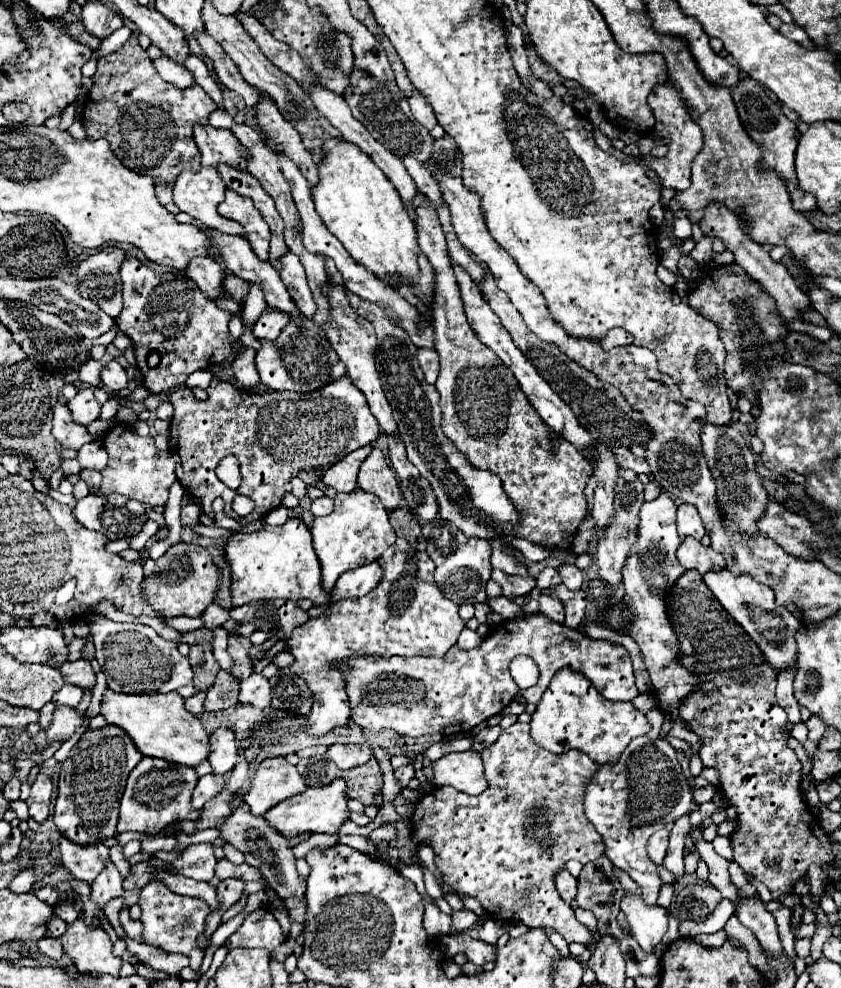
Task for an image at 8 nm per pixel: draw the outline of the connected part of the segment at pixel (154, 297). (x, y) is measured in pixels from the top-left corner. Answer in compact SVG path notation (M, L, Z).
M126 257L126 263L120 269L124 281L124 309L116 319L118 329L132 339L136 365L144 375L144 385L152 393L170 391L172 387L182 385L182 379L168 381L166 367L170 361L168 353L162 353L162 361L158 367L148 367L148 355L152 351L160 351L164 341L172 341L176 347L176 357L186 361L186 375L198 369L208 369L214 363L222 363L230 357L234 339L228 331L230 313L224 313L206 299L206 295L192 283L192 279L178 273L156 273L150 267L142 265L136 257Z

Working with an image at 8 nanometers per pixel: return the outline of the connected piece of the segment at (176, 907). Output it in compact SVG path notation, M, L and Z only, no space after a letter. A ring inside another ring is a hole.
M150 883L148 887L142 889L140 893L140 907L142 907L142 925L144 925L144 933L142 933L142 943L146 945L154 945L160 947L168 953L182 953L186 957L190 957L190 969L192 971L200 971L202 965L202 957L204 951L196 947L196 939L204 929L204 919L210 913L208 903L200 901L200 899L192 899L192 897L180 897L168 891L168 887L164 887L164 883ZM184 919L188 919L188 927L180 927L180 923L184 923Z

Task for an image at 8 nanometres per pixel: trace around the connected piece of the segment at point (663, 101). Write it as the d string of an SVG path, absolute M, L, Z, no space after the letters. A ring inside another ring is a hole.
M664 83L664 85L656 87L656 91L652 91L652 95L648 97L648 105L650 105L650 109L656 117L656 125L654 125L656 133L654 135L660 137L660 139L666 139L668 153L664 157L650 159L650 161L646 157L642 157L642 161L646 163L648 169L652 169L658 175L662 187L668 187L668 189L674 189L674 191L684 191L684 189L688 189L688 183L690 183L692 159L702 149L702 131L690 119L690 115L686 111L686 105L680 99L680 93L672 87L672 83Z

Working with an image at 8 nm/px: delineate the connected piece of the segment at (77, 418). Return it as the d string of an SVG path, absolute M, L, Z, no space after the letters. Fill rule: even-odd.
M90 387L80 389L74 399L68 401L68 409L72 411L74 423L90 425L100 417L100 403L94 397L94 391Z

